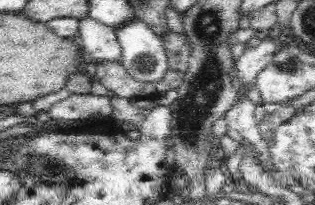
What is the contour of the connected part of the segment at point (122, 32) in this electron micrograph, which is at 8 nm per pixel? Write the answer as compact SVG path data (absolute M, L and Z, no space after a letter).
M135 17L113 29L128 77L141 82L162 79L167 70L167 57L160 36Z

